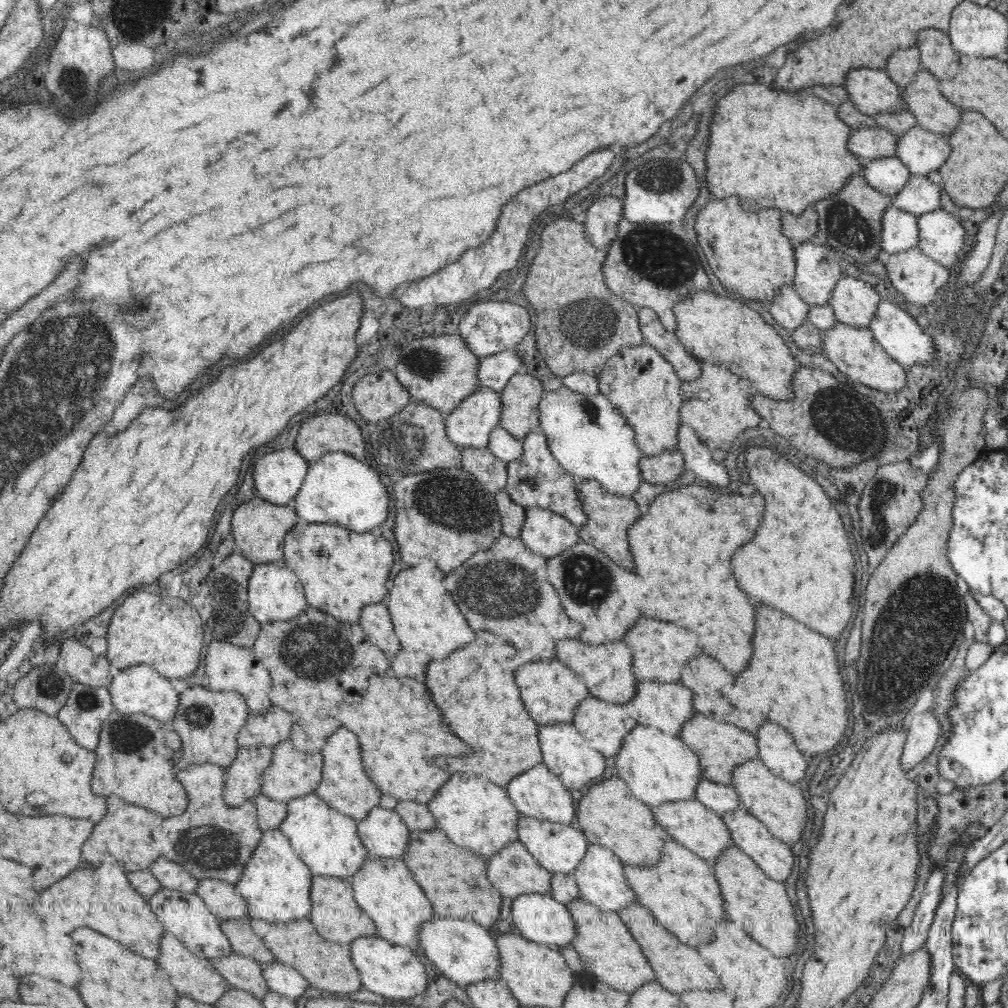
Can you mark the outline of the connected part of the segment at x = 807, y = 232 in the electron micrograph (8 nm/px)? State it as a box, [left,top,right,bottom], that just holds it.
[781,204,819,242]

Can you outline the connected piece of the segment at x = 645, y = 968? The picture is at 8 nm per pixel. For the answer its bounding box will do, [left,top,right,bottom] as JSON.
[566,898,657,994]

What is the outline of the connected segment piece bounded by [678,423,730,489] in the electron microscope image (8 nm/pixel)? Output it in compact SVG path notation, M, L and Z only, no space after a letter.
M682 423L678 441L679 452L685 459L685 469L692 478L709 482L716 489L724 489L730 484L727 470L713 458L714 455L702 444L694 429Z

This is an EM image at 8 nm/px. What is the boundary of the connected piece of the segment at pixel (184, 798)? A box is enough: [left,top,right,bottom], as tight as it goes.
[92,710,188,817]

